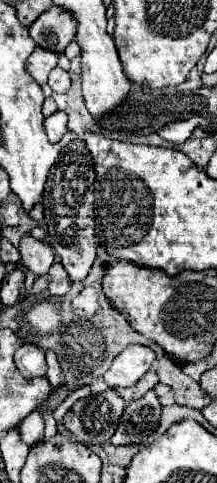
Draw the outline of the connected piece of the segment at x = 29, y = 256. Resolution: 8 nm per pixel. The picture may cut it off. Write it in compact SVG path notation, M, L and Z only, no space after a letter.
M25 233L19 241L19 253L21 253L21 263L33 271L37 277L45 275L49 267L53 265L53 249L45 241L33 239L29 233Z

